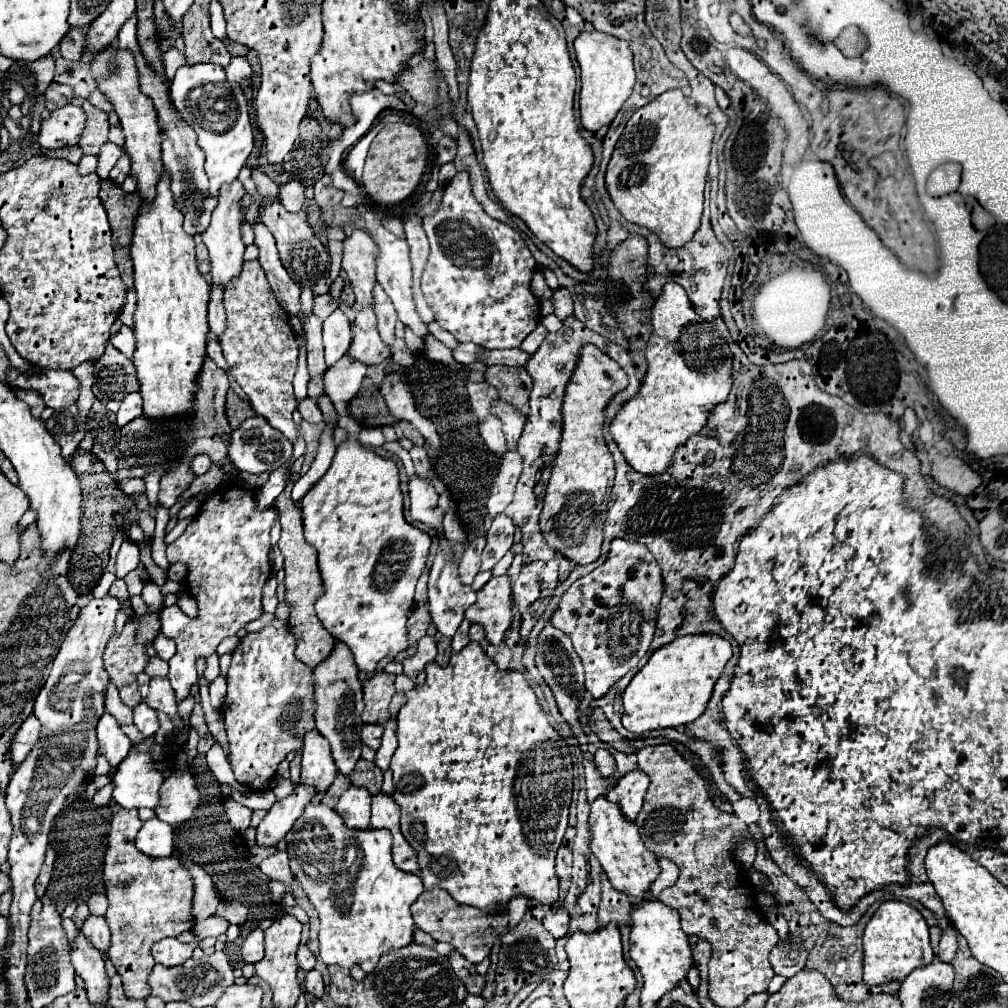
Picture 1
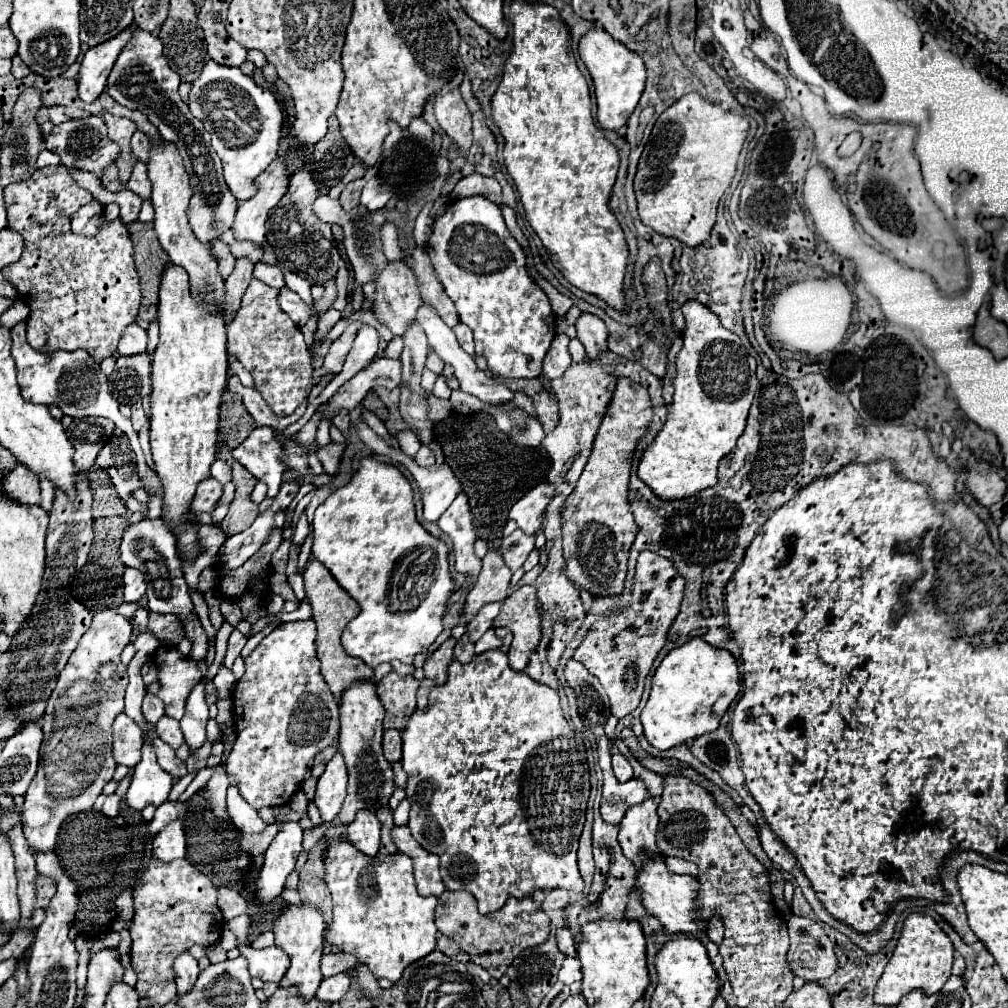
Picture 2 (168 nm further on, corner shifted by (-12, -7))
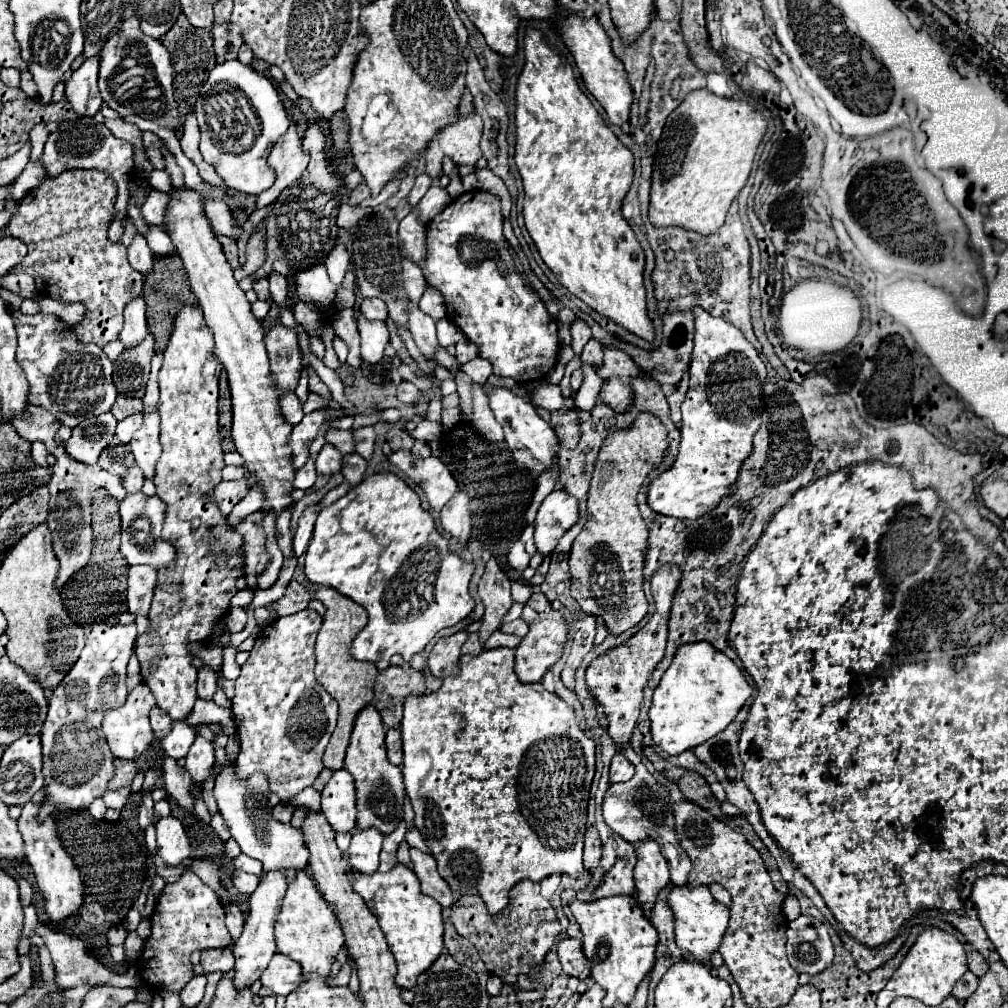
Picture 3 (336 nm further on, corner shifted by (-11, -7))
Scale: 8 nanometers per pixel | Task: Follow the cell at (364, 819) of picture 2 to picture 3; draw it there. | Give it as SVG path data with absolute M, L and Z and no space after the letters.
M366 829L366 831L356 831L352 835L352 843L348 849L348 857L350 857L350 865L354 867L354 871L360 873L376 873L378 869L378 855L382 849L382 839L384 835L380 831Z

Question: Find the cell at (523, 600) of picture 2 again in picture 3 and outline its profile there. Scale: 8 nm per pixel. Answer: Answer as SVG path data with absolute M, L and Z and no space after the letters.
M532 593L530 601L524 605L522 619L530 623L528 635L522 639L522 643L516 647L516 675L522 683L540 683L546 675L546 671L562 657L564 643L568 641L568 627L566 619L560 611L552 609L550 601L540 593Z

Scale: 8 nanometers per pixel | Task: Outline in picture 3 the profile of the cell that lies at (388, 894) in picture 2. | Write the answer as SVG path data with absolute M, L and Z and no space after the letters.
M396 865L388 873L374 873L362 875L352 871L350 873L352 887L360 897L364 897L368 909L378 917L378 923L386 935L390 951L398 963L396 983L402 989L416 987L416 979L424 973L442 953L442 935L444 935L444 921L442 921L442 907L432 897L422 895L420 881L412 869L406 865Z

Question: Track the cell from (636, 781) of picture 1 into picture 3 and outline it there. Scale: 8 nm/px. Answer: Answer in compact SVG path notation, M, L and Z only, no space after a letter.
M652 839L636 843L636 857L636 897L644 913L648 915L648 911L652 911L652 903L656 903L658 893L670 883L670 871L666 859L660 853L658 843L654 843Z

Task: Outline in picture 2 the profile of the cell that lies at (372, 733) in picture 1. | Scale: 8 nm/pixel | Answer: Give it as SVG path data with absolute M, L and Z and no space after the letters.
M387 729L383 733L383 755L389 763L401 759L401 731Z

